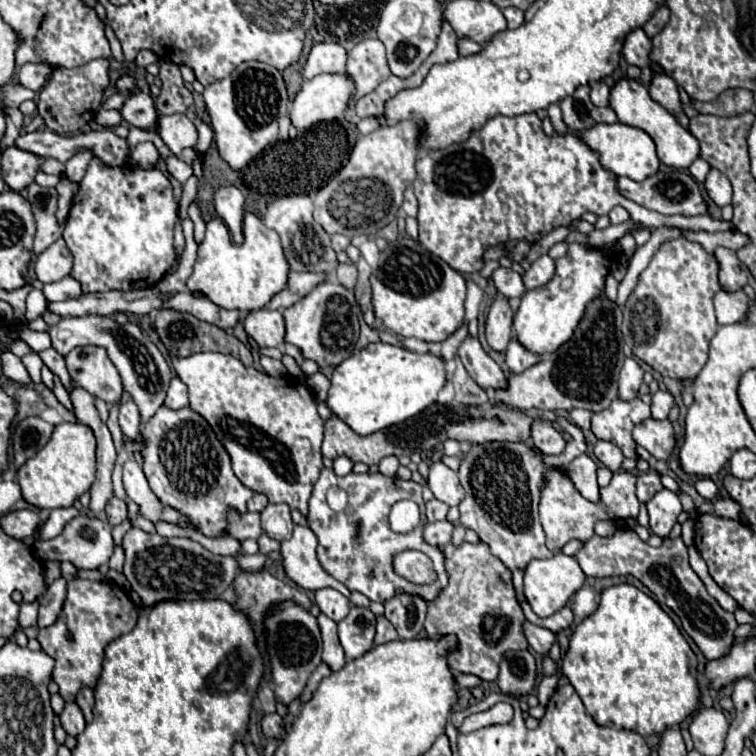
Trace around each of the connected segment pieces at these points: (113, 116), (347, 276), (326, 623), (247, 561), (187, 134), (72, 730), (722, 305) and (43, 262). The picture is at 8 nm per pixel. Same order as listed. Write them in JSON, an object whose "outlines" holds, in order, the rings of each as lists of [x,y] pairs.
{"outlines":[[[[100,110],[100,112],[96,112],[94,122],[98,126],[104,126],[104,128],[114,128],[122,122],[122,116],[118,110]]],[[[346,262],[346,264],[340,264],[340,266],[338,266],[336,278],[338,278],[338,282],[344,284],[348,290],[354,288],[354,284],[356,284],[356,276],[358,276],[358,272],[356,272],[356,266],[354,266],[352,262]]],[[[320,614],[318,616],[318,626],[322,630],[322,640],[324,640],[324,654],[322,660],[332,668],[332,670],[340,670],[346,660],[344,660],[344,652],[342,652],[342,644],[338,640],[338,632],[336,632],[336,622],[330,620],[328,616]]],[[[238,554],[236,556],[238,560],[238,566],[242,572],[256,572],[264,566],[266,562],[266,556],[264,554],[256,554],[256,556],[248,556],[248,554]]],[[[186,114],[160,116],[158,134],[174,154],[180,154],[184,148],[192,148],[198,138],[196,128]]],[[[66,702],[64,704],[64,710],[60,714],[60,722],[62,722],[62,728],[70,734],[70,736],[76,736],[84,730],[86,726],[86,720],[84,720],[84,714],[82,710],[78,708],[76,702]]],[[[720,290],[714,298],[714,308],[716,308],[718,324],[746,322],[746,316],[750,310],[750,298],[742,290],[738,292]]],[[[64,238],[56,240],[50,248],[46,248],[46,252],[42,252],[34,264],[36,278],[42,284],[62,280],[64,276],[70,274],[70,270],[72,270],[72,254],[70,254]]]]}

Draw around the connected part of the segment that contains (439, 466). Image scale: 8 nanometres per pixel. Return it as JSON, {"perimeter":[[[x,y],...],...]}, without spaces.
{"perimeter":[[[434,462],[430,466],[428,488],[438,500],[446,502],[448,506],[458,506],[458,502],[464,498],[464,488],[458,480],[458,474],[442,462]]]}

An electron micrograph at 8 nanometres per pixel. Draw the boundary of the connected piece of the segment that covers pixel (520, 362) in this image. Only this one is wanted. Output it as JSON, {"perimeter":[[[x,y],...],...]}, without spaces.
{"perimeter":[[[516,338],[508,344],[508,350],[506,350],[506,364],[512,372],[524,372],[526,368],[534,366],[538,360],[542,360],[542,356],[526,350]]]}

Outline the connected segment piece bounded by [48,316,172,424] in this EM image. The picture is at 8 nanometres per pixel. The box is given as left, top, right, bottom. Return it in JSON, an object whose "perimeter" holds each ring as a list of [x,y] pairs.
{"perimeter":[[[68,316],[62,318],[56,326],[50,328],[50,338],[52,338],[52,348],[58,350],[62,356],[66,356],[72,348],[76,346],[102,346],[106,348],[112,364],[116,366],[124,390],[132,396],[140,410],[142,424],[146,424],[156,410],[164,404],[166,390],[170,384],[170,366],[166,364],[164,356],[160,350],[150,342],[150,338],[140,330],[138,324],[126,322],[118,324],[112,316]]]}

